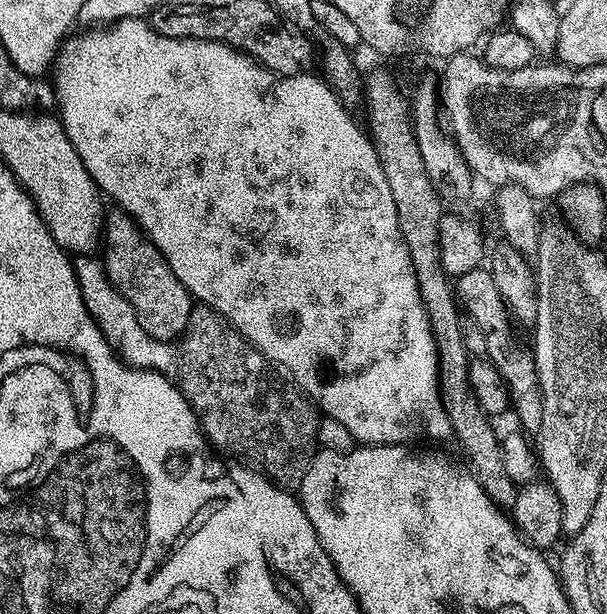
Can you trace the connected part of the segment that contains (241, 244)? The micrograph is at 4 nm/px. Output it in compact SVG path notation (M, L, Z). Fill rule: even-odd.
M144 18L140 19L121 19L118 23L110 23L100 29L85 29L80 32L82 35L76 33L70 34L65 42L61 44L56 58L53 60L51 68L51 76L53 75L53 91L57 94L57 107L61 110L59 114L59 122L65 128L67 137L70 138L71 145L74 146L75 153L82 158L83 165L86 166L87 173L91 175L97 183L97 187L101 193L104 193L108 198L113 198L118 208L126 211L127 214L137 222L138 227L145 232L145 236L156 245L159 253L167 261L167 265L171 269L171 273L181 275L181 279L185 279L185 283L189 283L189 287L193 287L193 291L197 291L197 295L201 295L201 299L209 299L209 303L213 303L213 307L221 307L221 311L225 311L225 315L229 315L235 323L249 338L253 339L254 343L260 343L261 347L273 356L277 362L282 362L284 368L289 372L294 381L299 380L299 351L303 351L303 361L307 355L307 343L321 343L323 339L315 339L315 337L345 337L345 339L325 339L323 345L331 345L331 355L335 353L345 353L349 349L351 355L359 357L359 377L363 377L361 381L369 383L367 393L361 395L359 399L353 399L353 403L324 403L321 406L322 412L326 416L329 415L334 419L332 422L338 428L342 427L351 438L357 439L358 444L372 445L374 447L382 447L383 445L391 445L396 443L398 445L416 444L426 437L426 435L445 435L448 431L446 426L445 415L442 415L441 408L437 407L438 401L441 399L441 389L437 382L437 342L433 336L433 330L429 324L429 314L421 300L421 293L419 285L417 284L417 271L413 268L413 261L411 253L407 249L407 245L401 236L399 229L399 217L395 209L395 197L391 197L391 185L387 185L387 177L381 168L381 158L377 156L377 148L373 146L372 140L368 134L357 125L356 121L352 119L351 111L341 103L341 99L329 87L328 82L324 78L318 77L316 79L313 73L306 73L304 75L282 75L275 77L272 71L262 67L261 64L256 63L251 56L246 55L244 51L237 51L234 47L229 47L226 43L216 43L214 39L176 39L171 36L160 35L154 29L149 21ZM279 313L287 313L292 315L295 319L295 327L293 331L279 333L279 323L277 321Z

